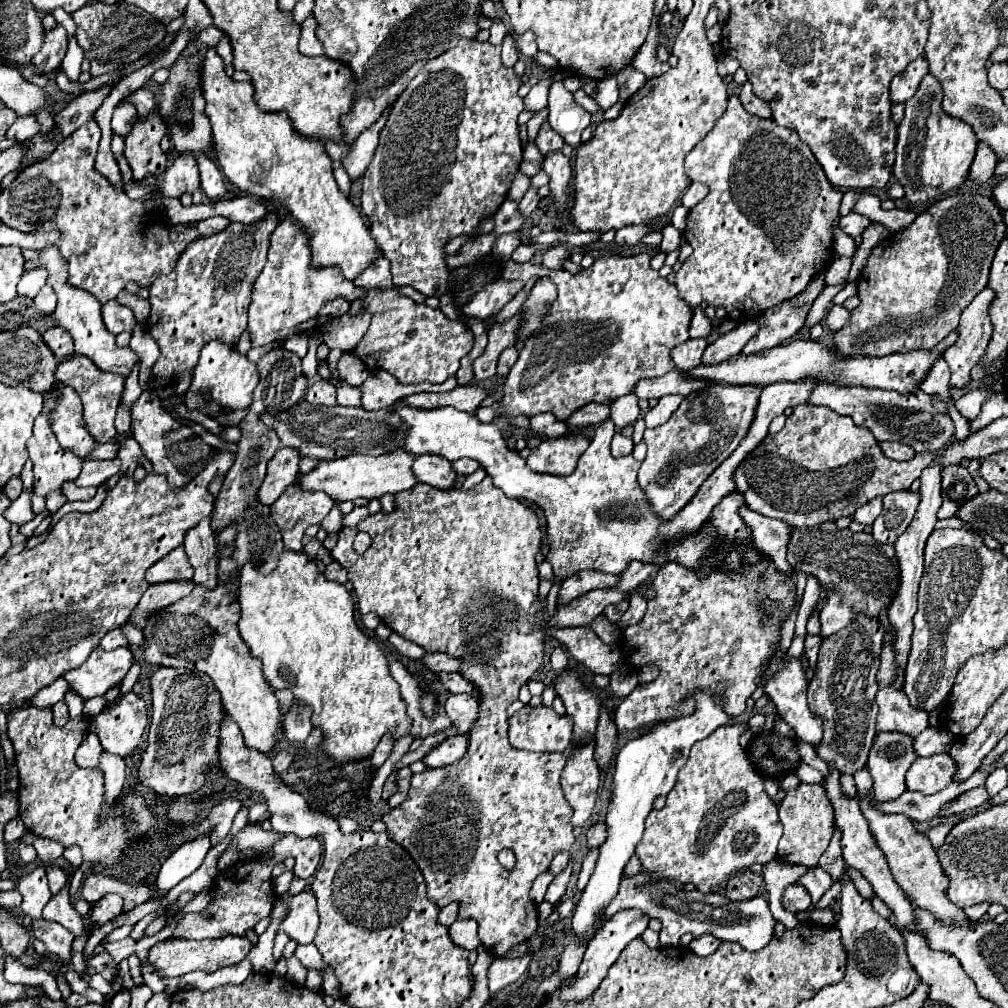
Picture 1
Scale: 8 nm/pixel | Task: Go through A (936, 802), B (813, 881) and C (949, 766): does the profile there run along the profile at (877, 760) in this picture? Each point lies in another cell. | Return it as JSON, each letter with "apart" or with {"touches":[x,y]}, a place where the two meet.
{"A":{"touches":[892,800]},"B":"apart","C":{"touches":[907,771]}}

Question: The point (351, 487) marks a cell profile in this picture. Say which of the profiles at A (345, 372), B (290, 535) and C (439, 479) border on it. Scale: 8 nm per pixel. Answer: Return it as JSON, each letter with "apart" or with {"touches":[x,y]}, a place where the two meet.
{"A":"apart","B":{"touches":[316,491]},"C":{"touches":[411,470]}}

